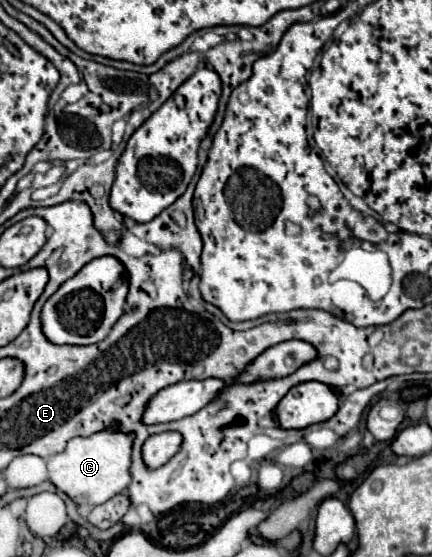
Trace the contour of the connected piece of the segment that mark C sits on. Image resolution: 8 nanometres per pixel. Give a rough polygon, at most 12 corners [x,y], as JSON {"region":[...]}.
{"region":[[136,433],[74,437],[48,477],[76,505],[102,505],[132,481]]}

